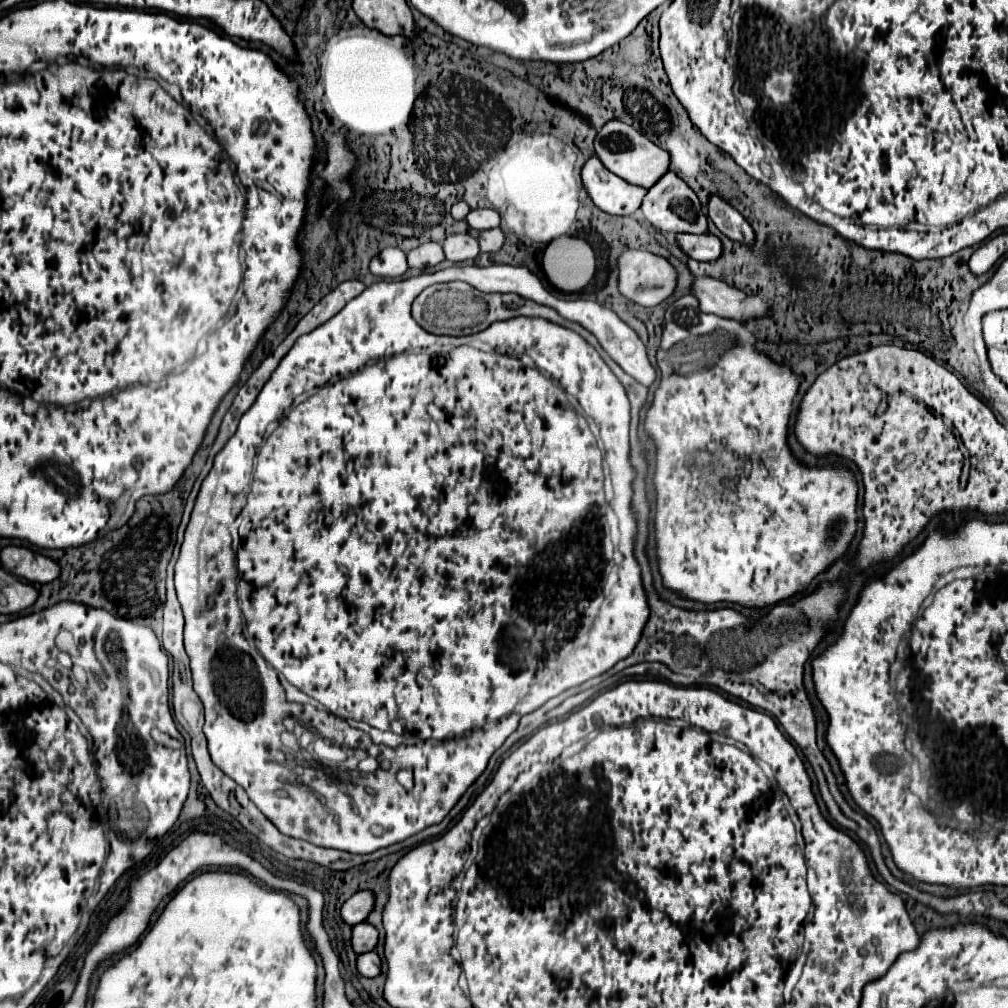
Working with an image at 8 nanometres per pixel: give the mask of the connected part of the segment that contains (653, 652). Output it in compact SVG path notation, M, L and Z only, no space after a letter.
M605 356L603 360L611 368L611 372L617 376L617 380L623 384L623 388L625 388L625 392L629 396L629 402L631 402L631 452L629 452L629 458L631 458L631 466L637 468L637 476L633 480L633 498L631 498L631 508L633 508L633 514L637 518L637 534L635 534L637 544L633 546L633 550L635 550L635 558L637 558L637 562L641 566L641 572L643 572L643 586L647 590L647 600L649 600L649 608L651 608L651 616L649 616L649 620L647 620L647 624L643 628L639 644L635 646L635 650L633 650L633 654L629 658L625 658L625 660L621 660L617 664L617 672L621 672L621 670L625 670L625 668L629 668L633 664L639 664L639 662L661 662L679 678L679 682L675 682L679 686L715 686L715 688L731 694L731 696L735 696L739 700L745 700L747 704L751 704L755 708L761 708L761 710L767 710L769 714L773 714L779 720L779 724L785 728L789 738L799 748L803 748L805 752L815 754L819 765L810 760L808 756L806 758L817 778L819 793L825 802L825 806L827 806L827 810L829 810L829 814L831 814L831 818L841 828L853 832L859 842L869 846L873 864L875 864L879 876L883 878L883 882L893 886L895 890L907 894L907 888L913 888L913 886L909 886L905 882L897 882L891 876L891 872L887 870L885 862L883 862L883 856L881 856L879 836L877 836L875 828L869 824L869 820L863 814L857 814L855 810L851 810L849 804L843 800L841 792L837 790L831 766L823 758L823 754L819 752L819 748L815 744L815 716L813 716L811 702L809 702L809 698L805 694L805 688L803 688L803 682L801 682L803 666L805 666L807 658L811 656L811 652L815 650L819 640L825 636L823 628L829 628L835 622L837 608L839 608L839 604L841 604L841 600L845 596L843 584L841 582L823 584L817 592L807 594L801 600L777 604L771 610L767 610L763 614L757 614L753 618L755 624L751 624L749 618L745 618L741 612L737 612L733 608L723 608L723 610L715 610L715 612L687 612L687 610L679 610L679 608L671 606L669 602L659 600L657 592L649 584L651 580L647 580L649 560L641 552L643 546L645 546L645 538L647 538L649 504L647 504L645 490L643 490L645 458L639 452L637 422L639 422L639 408L645 404L645 398L647 398L647 388L643 384L639 384L635 378L631 378L629 374L625 374L609 356Z

